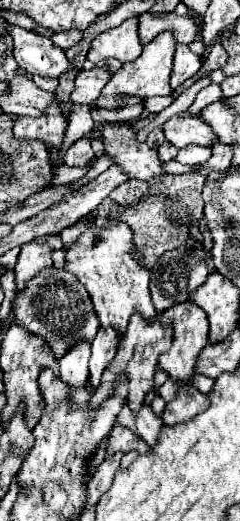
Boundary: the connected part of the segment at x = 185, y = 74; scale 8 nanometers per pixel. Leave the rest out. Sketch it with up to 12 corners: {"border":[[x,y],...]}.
{"border":[[177,45],[171,87],[177,89],[201,69],[201,55]]}

